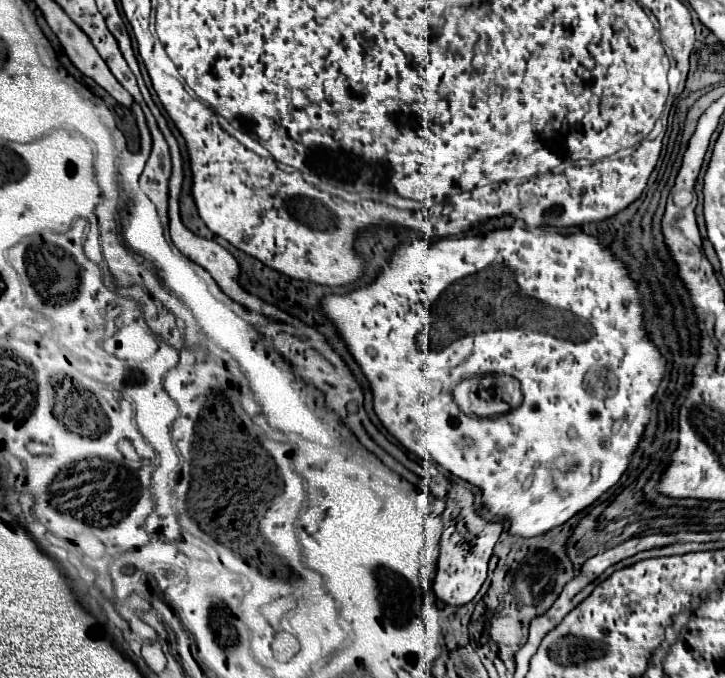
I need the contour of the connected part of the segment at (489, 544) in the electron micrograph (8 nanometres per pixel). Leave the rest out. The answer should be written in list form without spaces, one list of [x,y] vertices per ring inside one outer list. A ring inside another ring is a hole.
[[[485,521],[483,549],[441,549],[432,582],[432,590],[436,597],[449,605],[467,605],[479,593],[479,589],[487,577],[487,563],[491,559],[493,545],[497,543],[499,535],[501,535],[501,525]]]

